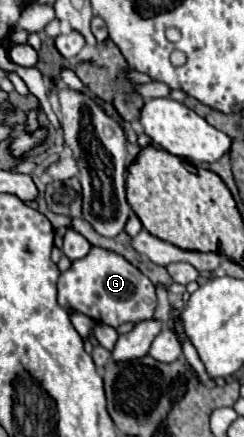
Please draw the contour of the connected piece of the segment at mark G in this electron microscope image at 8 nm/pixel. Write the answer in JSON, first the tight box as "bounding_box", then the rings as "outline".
{"bounding_box":[58,246,156,328],"outline":[[[92,246],[84,258],[72,260],[72,266],[58,278],[58,302],[64,308],[74,308],[88,318],[112,328],[124,322],[140,322],[154,316],[156,292],[154,284],[120,254]]]}

